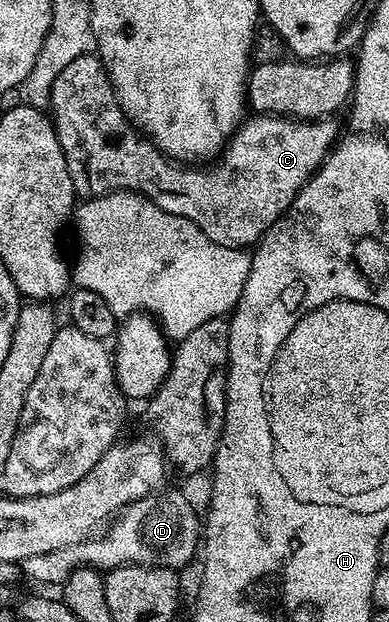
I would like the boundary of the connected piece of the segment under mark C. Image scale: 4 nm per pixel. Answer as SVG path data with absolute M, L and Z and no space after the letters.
M93 54L75 58L75 62L63 66L63 74L55 78L53 88L49 92L48 103L53 104L51 119L54 128L57 129L59 146L65 155L67 170L73 179L74 193L78 197L104 196L110 191L111 186L136 190L142 196L153 200L163 210L193 220L211 242L242 250L256 245L268 228L288 210L301 187L321 167L322 160L333 151L339 139L336 119L333 118L304 120L287 115L253 114L234 132L219 159L213 162L218 164L210 163L205 166L210 168L178 162L158 150L152 140L137 134L113 136L109 140L108 134L105 133L105 108L116 109L117 96L113 92L113 83L105 73L104 66Z

